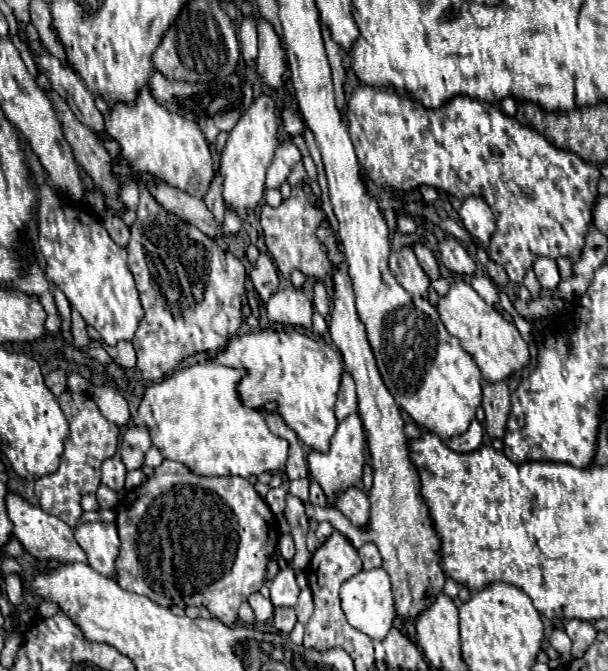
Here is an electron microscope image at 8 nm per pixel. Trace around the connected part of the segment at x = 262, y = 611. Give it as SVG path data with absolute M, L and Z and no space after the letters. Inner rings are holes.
M252 593L248 597L248 603L256 613L256 621L268 621L272 617L272 613L274 613L274 607L272 607L270 599L264 599L260 593Z

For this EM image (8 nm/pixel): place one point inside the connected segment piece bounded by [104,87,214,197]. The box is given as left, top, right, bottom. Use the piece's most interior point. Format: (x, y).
(153, 139)

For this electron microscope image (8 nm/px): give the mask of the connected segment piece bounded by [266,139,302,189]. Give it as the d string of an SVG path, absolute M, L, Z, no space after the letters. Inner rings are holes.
M290 139L280 141L280 145L274 153L272 165L268 167L268 173L266 173L266 187L268 189L278 189L286 181L286 177L290 175L292 167L298 161L302 161L302 155L300 155L298 147Z

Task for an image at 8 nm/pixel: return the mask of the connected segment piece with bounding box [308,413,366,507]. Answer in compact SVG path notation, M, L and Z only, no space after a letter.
M358 413L348 415L348 419L340 421L332 441L330 441L330 451L328 453L318 453L312 451L308 455L308 471L312 475L314 481L320 483L320 487L324 489L326 497L328 497L328 507L334 507L334 493L344 491L352 485L356 485L362 479L362 471L366 465L366 437L364 437L364 429L362 429L362 421Z

